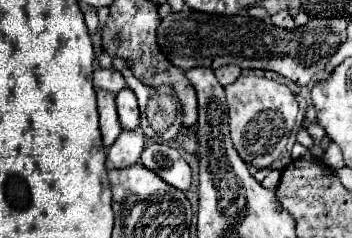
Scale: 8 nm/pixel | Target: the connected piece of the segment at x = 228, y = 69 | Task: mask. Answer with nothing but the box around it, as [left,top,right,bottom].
[216,64,240,86]

